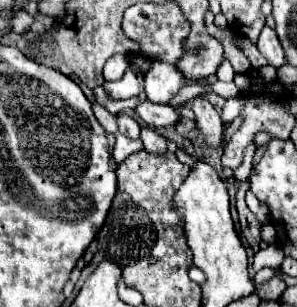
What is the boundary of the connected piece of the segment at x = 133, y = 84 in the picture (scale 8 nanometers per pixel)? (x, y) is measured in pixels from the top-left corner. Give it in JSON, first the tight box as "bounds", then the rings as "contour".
{"bounds":[104,64,144,100],"contour":[[[130,64],[128,70],[126,70],[126,74],[120,80],[116,80],[116,82],[106,82],[104,90],[106,90],[108,98],[112,98],[112,100],[134,98],[134,96],[138,96],[138,94],[144,92],[142,76],[138,74],[138,68],[134,64]]]}

